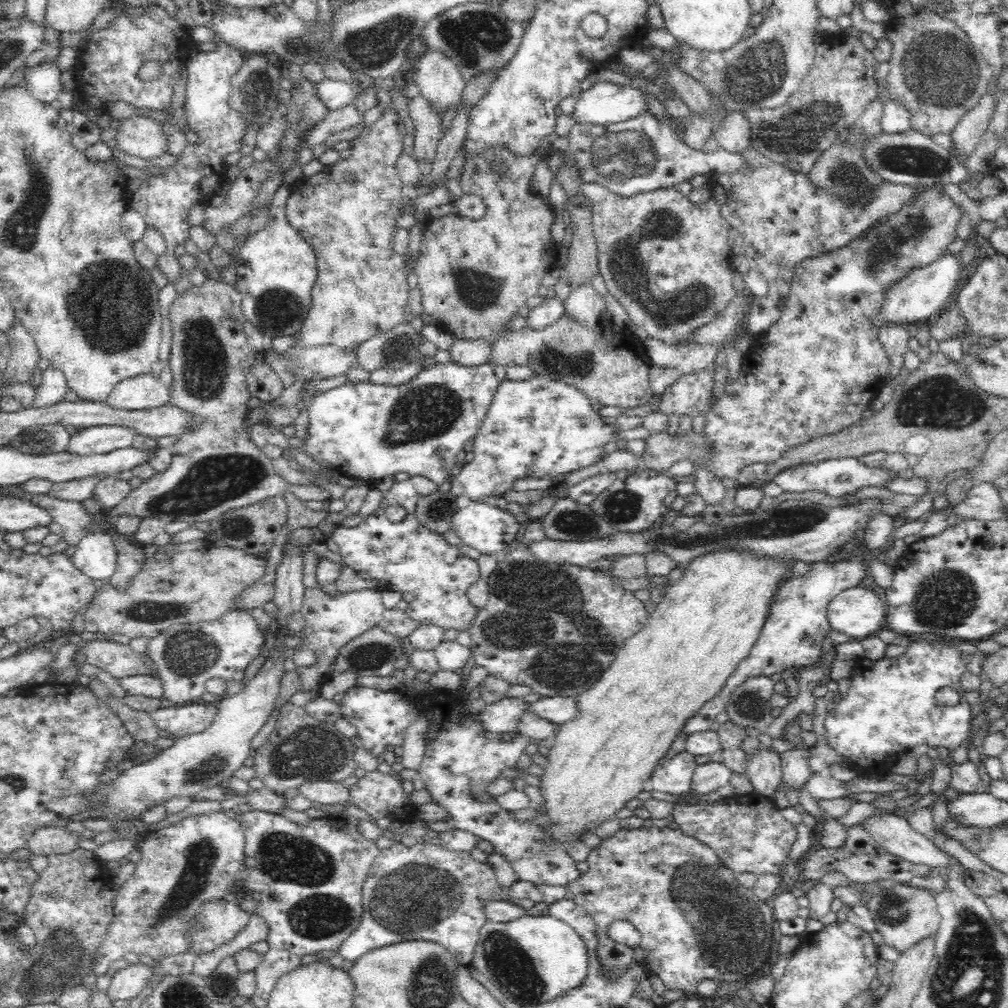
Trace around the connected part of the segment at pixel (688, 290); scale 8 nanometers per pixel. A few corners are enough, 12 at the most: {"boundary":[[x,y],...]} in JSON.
{"boundary":[[675,186],[593,201],[599,274],[675,345],[737,294],[731,226]]}

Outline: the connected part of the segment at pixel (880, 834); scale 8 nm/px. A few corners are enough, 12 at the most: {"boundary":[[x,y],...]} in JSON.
{"boundary":[[904,817],[862,824],[888,852],[935,871],[952,857],[913,830]]}

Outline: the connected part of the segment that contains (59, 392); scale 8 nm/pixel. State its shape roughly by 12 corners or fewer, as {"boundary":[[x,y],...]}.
{"boundary":[[50,365],[43,370],[34,402],[43,408],[70,396],[64,373]]}

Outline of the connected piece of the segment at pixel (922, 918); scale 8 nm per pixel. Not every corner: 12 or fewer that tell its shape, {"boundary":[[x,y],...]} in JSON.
{"boundary":[[904,884],[866,906],[900,955],[935,936],[934,893]]}

